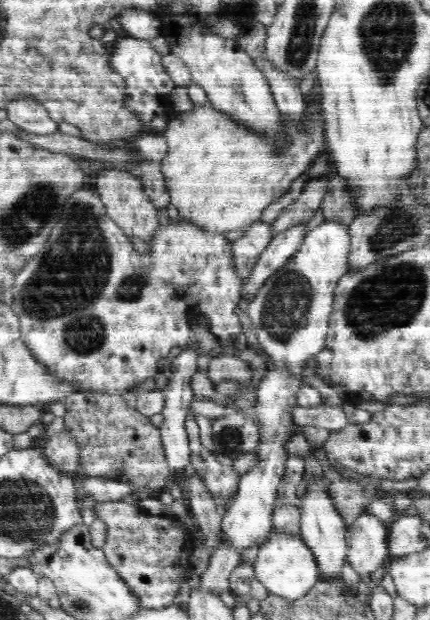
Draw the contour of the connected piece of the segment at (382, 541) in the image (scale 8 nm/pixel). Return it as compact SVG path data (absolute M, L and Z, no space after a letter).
M365 512L347 529L346 561L359 576L369 577L387 566L391 559L389 535L389 523Z

